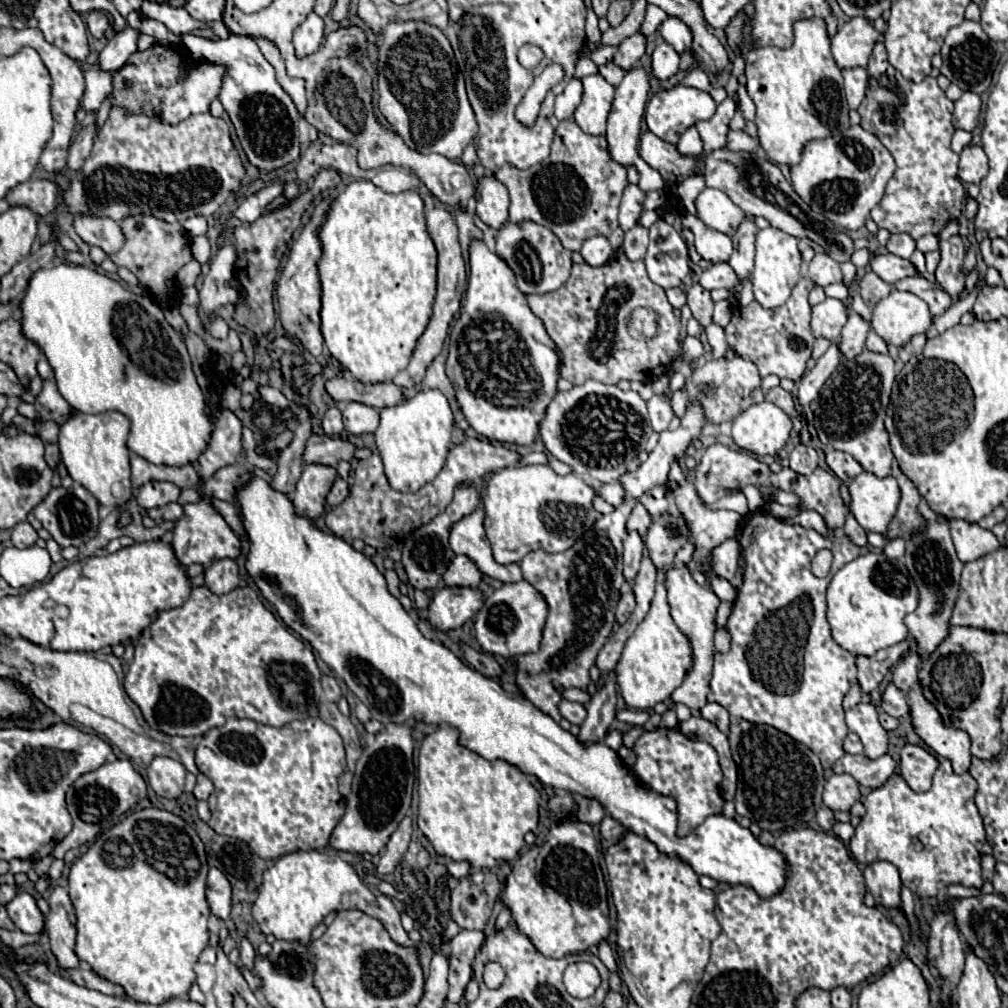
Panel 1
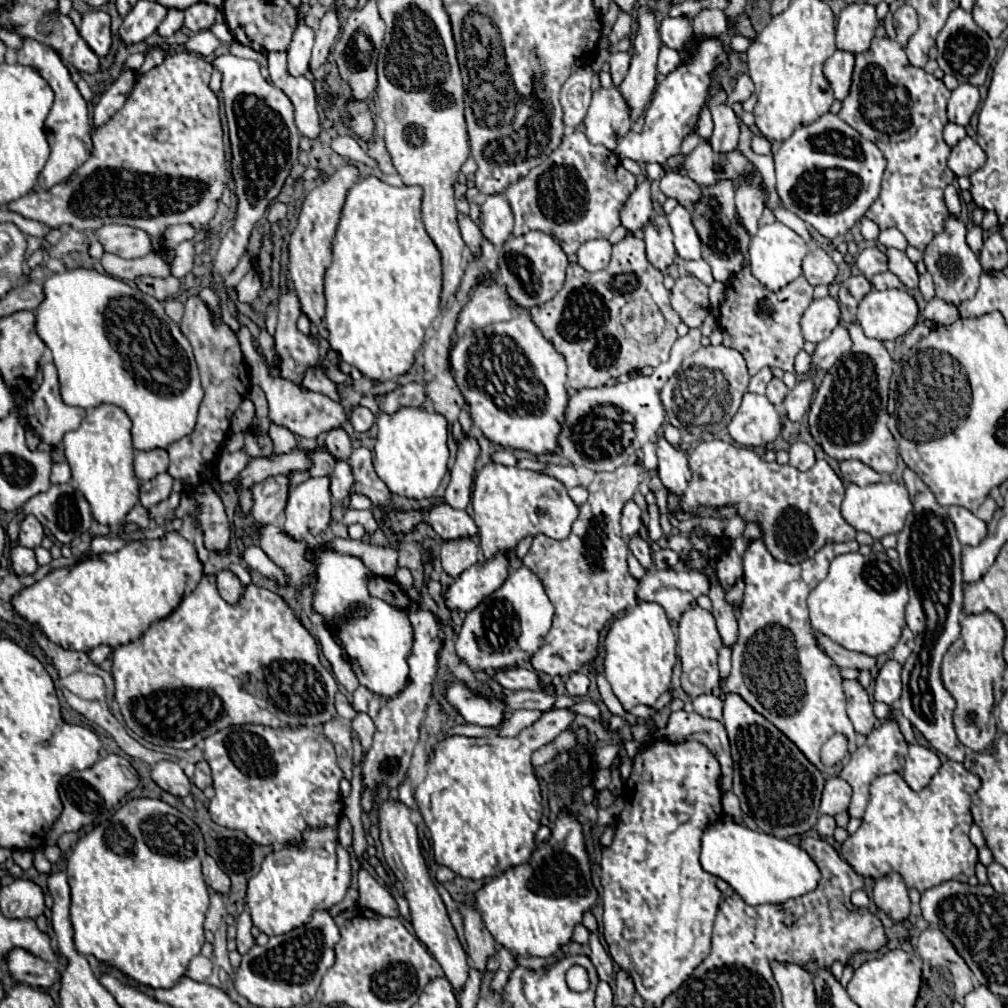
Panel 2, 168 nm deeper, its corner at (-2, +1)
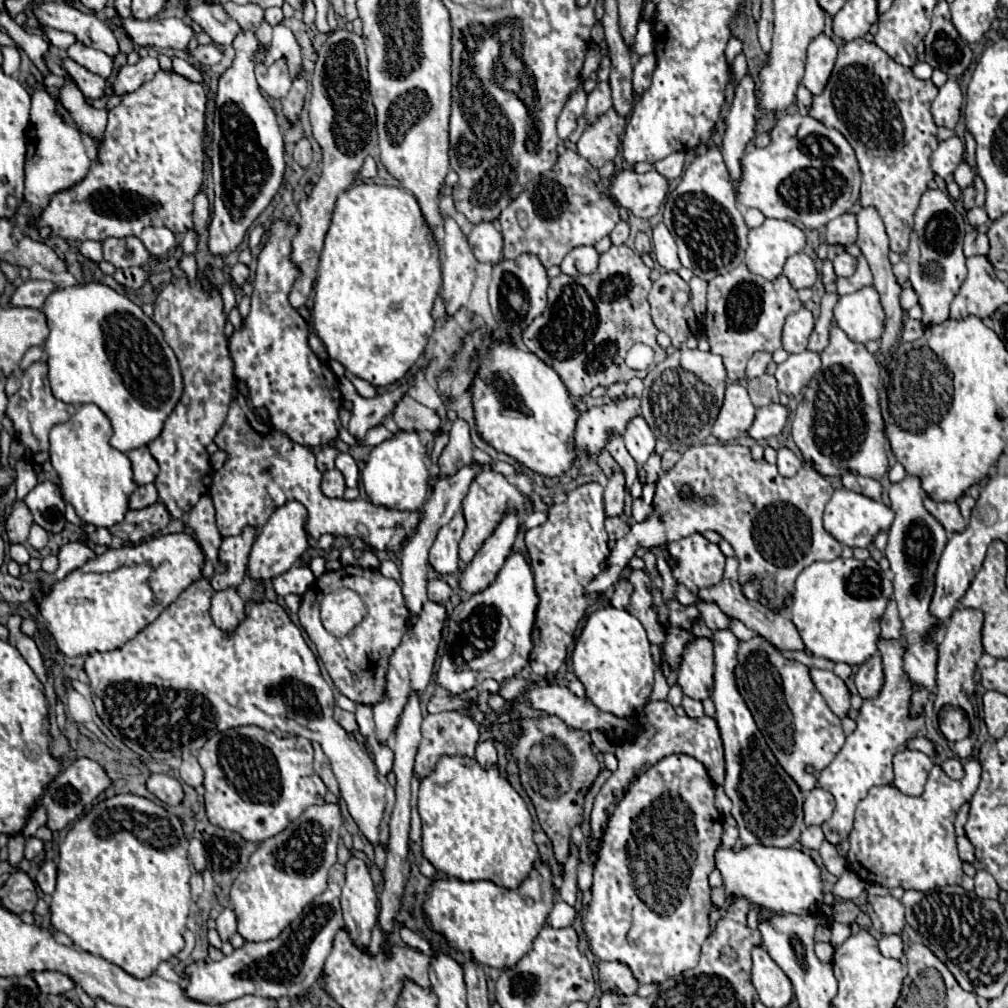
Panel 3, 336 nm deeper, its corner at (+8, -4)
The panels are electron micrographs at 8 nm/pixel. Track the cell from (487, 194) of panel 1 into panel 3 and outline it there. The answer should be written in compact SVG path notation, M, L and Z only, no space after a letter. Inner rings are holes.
M490 221L474 225L468 235L468 243L480 263L498 263L502 259L502 233Z

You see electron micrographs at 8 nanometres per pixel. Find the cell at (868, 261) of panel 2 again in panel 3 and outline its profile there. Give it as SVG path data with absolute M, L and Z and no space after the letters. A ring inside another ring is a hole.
M842 253L834 259L834 271L838 277L852 277L852 273L856 271L856 263L856 257L852 257L850 253Z

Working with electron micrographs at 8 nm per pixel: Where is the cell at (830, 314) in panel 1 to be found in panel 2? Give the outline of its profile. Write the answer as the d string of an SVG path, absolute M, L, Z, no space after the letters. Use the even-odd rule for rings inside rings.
M826 296L822 300L814 300L800 318L800 330L806 342L820 342L836 328L840 320L840 304L838 300Z

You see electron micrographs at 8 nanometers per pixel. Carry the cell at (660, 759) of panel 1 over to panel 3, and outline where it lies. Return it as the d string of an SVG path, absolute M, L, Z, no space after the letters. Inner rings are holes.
M668 755L668 757L660 759L656 765L652 765L646 773L642 773L632 783L632 787L626 791L626 795L620 799L616 811L612 813L612 817L608 821L608 827L606 827L604 835L602 835L602 841L600 841L600 853L598 853L596 863L594 863L592 905L590 905L588 915L584 919L584 933L586 933L586 939L590 943L592 953L600 961L620 961L620 963L628 965L632 975L636 977L636 981L640 985L650 985L650 983L660 985L660 983L668 981L670 977L676 977L676 975L680 975L686 969L692 969L698 963L698 959L700 959L702 943L710 935L709 914L713 903L711 901L712 888L710 883L708 883L708 875L714 871L714 851L720 845L720 835L722 835L722 815L714 807L714 785L712 785L712 779L706 773L706 767L700 761L696 761L690 755ZM640 817L654 817L654 827L650 829L650 833L646 829L644 831L640 829Z

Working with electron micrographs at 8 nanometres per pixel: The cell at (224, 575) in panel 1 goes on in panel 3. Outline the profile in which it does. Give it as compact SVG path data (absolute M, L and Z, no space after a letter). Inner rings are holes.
M236 589L214 591L210 615L222 631L232 631L232 627L236 627L244 617L244 601L236 593Z

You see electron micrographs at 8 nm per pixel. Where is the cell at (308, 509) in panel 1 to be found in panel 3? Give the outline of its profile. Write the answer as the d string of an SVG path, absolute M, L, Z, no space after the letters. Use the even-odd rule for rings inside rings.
M288 501L280 509L276 509L266 525L258 531L258 537L254 541L254 547L250 551L250 561L248 561L248 571L254 581L264 581L270 577L276 577L284 571L288 571L300 555L308 547L308 533L306 533L306 521L308 521L308 511L300 501Z

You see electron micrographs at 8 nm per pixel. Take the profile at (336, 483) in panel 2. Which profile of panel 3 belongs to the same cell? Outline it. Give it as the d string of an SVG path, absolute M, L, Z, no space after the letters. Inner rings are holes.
M332 469L332 471L324 473L320 489L322 489L322 493L324 493L326 497L332 497L332 499L342 497L344 491L346 491L346 485L344 485L344 477L342 477L342 473L340 473L338 469Z

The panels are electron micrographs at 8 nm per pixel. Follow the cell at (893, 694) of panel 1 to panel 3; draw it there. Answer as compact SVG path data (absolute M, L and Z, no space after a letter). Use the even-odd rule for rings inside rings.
M872 655L866 663L860 665L854 681L862 699L876 697L876 693L880 693L884 685L884 667L880 661L880 655Z

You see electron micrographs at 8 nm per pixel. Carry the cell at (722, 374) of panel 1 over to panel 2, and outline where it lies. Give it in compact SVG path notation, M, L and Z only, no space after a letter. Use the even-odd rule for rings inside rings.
M702 346L698 352L688 356L680 370L668 378L660 390L662 406L670 424L678 430L686 430L694 436L716 434L724 430L742 402L742 394L748 390L750 374L746 372L746 362L742 354L726 346Z

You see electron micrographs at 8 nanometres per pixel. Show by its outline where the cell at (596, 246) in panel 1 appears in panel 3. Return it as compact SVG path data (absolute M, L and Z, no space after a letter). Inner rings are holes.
M588 245L572 249L560 263L560 269L566 275L586 275L592 273L596 265L598 265L598 251L592 245Z

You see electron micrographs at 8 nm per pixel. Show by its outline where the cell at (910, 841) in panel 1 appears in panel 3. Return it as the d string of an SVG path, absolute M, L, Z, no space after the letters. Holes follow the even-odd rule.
M971 759L964 765L965 775L962 779L950 779L940 765L934 765L924 793L920 797L906 797L902 795L894 785L882 785L882 787L872 787L868 791L868 797L860 801L856 807L856 821L854 829L848 837L850 841L850 851L846 855L848 869L856 873L862 881L866 883L878 883L886 889L914 889L914 891L930 891L936 887L946 887L946 885L958 885L964 871L962 871L962 861L958 857L956 849L956 833L954 833L954 819L960 811L960 807L969 801L976 792L980 783L982 768L978 760Z

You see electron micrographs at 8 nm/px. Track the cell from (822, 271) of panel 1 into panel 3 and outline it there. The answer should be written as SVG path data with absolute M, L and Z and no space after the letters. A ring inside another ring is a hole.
M806 253L792 255L786 261L786 265L784 265L784 275L790 279L790 283L792 283L794 289L812 287L818 281L816 265L814 265L812 257L808 257Z

